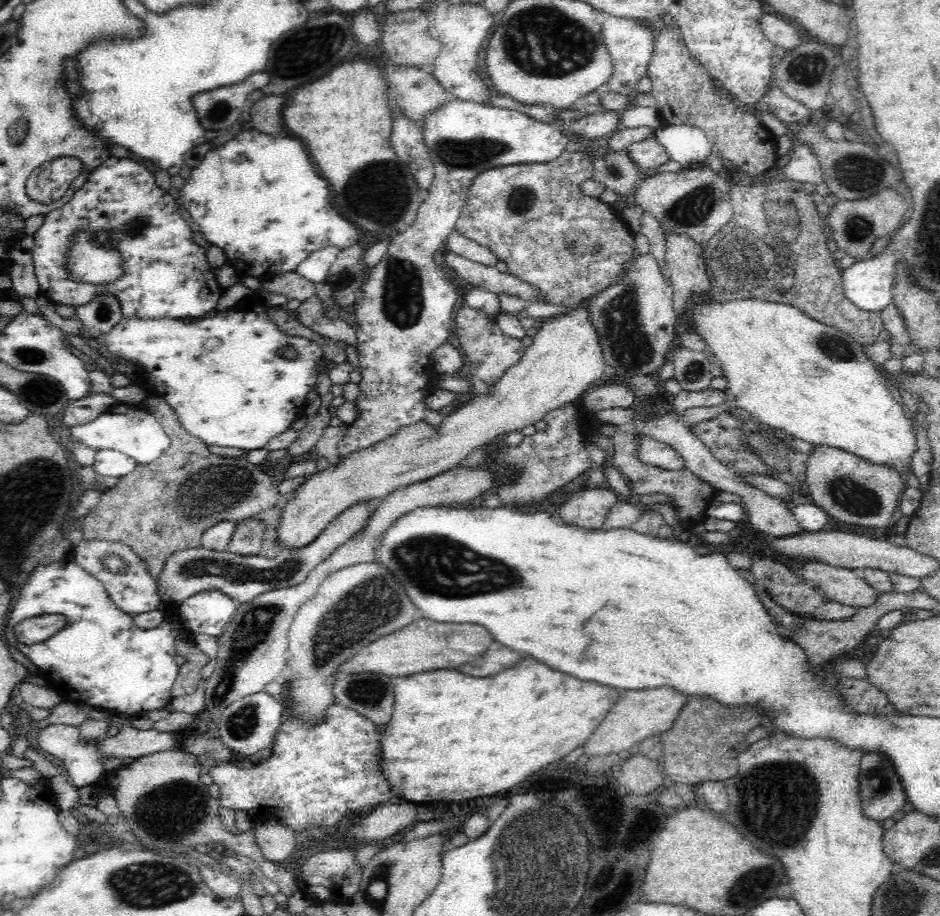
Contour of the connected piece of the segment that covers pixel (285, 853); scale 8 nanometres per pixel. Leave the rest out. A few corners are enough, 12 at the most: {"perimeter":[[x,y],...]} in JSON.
{"perimeter":[[268,820],[255,825],[266,861],[286,863],[296,850],[292,828]]}

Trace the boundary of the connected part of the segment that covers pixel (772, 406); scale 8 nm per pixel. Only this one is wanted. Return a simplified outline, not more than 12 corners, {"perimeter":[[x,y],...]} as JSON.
{"perimeter":[[796,307],[691,308],[725,401],[918,488],[911,419],[863,345]]}

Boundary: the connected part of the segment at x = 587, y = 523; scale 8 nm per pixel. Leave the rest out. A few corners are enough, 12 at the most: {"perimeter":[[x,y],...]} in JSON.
{"perimeter":[[607,486],[573,493],[556,508],[566,525],[600,531],[616,493]]}

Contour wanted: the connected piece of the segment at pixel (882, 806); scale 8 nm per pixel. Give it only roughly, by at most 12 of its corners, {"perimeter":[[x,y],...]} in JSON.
{"perimeter":[[860,759],[858,793],[865,818],[890,819],[906,804],[892,763]]}

